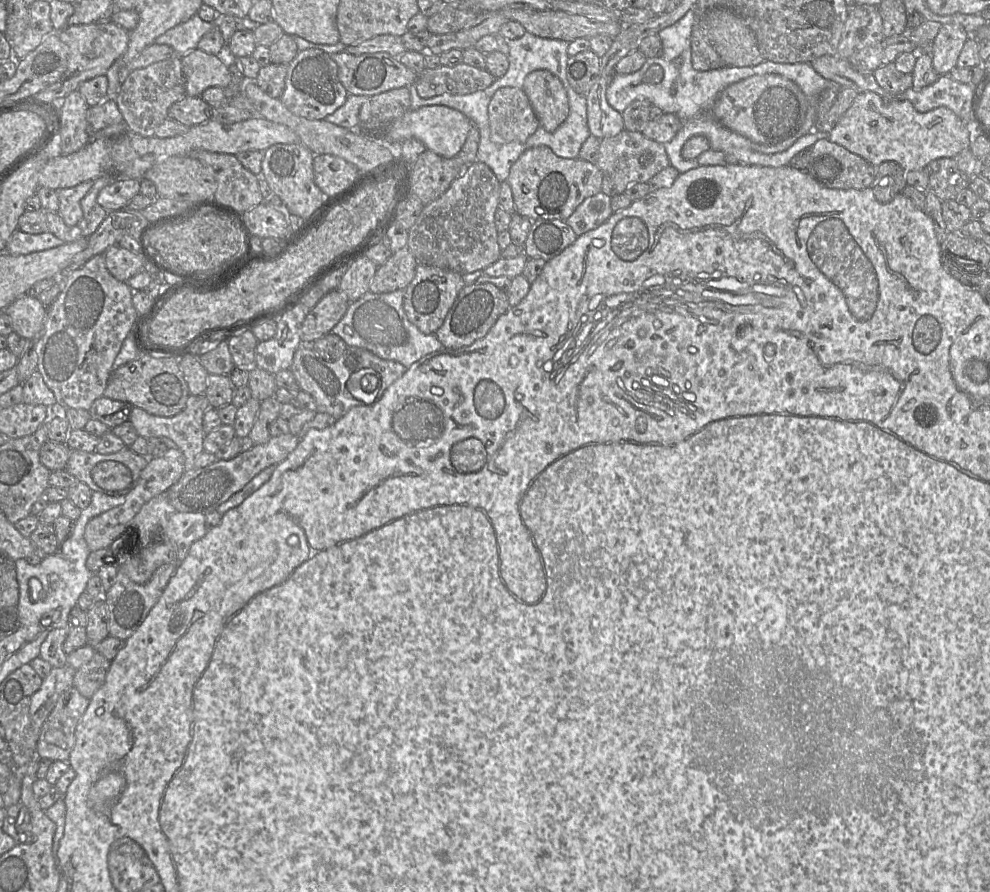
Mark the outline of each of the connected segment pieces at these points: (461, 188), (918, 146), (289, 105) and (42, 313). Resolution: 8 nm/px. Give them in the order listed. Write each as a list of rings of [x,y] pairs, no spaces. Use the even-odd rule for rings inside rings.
[[[479,161],[469,164],[441,196],[423,207],[408,230],[407,247],[418,264],[465,275],[495,263],[502,251],[494,218],[499,191],[500,181],[488,165]]]
[[[874,92],[859,93],[836,125],[828,134],[824,134],[831,142],[859,155],[874,167],[885,161],[894,161],[906,172],[925,170],[931,161],[938,158],[954,158],[961,151],[970,149],[974,135],[970,124],[965,123],[947,107],[922,113],[917,111],[910,101],[886,100]]]
[[[320,49],[299,51],[288,65],[286,84],[280,98],[284,106],[294,115],[309,120],[322,120],[341,107],[348,92],[338,77],[338,66],[330,54]]]
[[[30,293],[25,294],[3,311],[10,316],[13,330],[21,337],[30,340],[43,333],[48,308],[38,297]]]

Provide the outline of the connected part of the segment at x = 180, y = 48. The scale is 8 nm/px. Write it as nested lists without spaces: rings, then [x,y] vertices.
[[[198,13],[155,39],[156,44],[172,47],[174,55],[182,59],[187,53],[198,48],[201,38],[213,29],[214,22],[206,22]]]

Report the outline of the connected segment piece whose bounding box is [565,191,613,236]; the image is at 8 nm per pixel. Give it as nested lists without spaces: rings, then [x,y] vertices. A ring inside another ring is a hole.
[[[602,191],[586,198],[565,221],[577,236],[596,229],[613,213],[611,197]]]

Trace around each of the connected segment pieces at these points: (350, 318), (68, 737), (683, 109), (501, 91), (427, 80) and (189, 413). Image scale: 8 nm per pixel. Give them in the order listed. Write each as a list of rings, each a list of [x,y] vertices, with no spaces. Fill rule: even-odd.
[[[404,290],[381,294],[367,292],[349,304],[345,315],[334,326],[332,333],[342,338],[348,346],[366,349],[382,359],[396,361],[409,368],[422,357],[444,347],[435,334],[424,334],[410,322],[403,308],[403,299]]]
[[[74,686],[60,695],[40,731],[36,747],[39,758],[69,761],[76,728],[89,701]]]
[[[689,10],[679,21],[658,32],[662,41],[662,56],[647,58],[644,65],[631,74],[616,74],[607,87],[606,98],[611,107],[622,112],[635,100],[649,100],[666,114],[675,114],[683,122],[675,137],[664,144],[670,165],[680,173],[685,173],[700,165],[696,159],[684,159],[681,153],[685,142],[695,135],[702,135],[709,140],[711,149],[727,151],[730,148],[751,149],[752,142],[743,135],[730,130],[718,122],[711,113],[719,95],[730,85],[743,79],[765,74],[778,74],[793,81],[799,89],[815,104],[819,94],[829,86],[840,86],[822,77],[808,63],[776,63],[764,60],[756,66],[735,67],[724,66],[719,69],[698,71],[692,66],[691,35],[696,23],[696,13]]]
[[[499,88],[488,105],[491,140],[524,143],[540,126],[523,89]]]
[[[461,63],[454,67],[426,68],[417,76],[415,86],[421,98],[429,99],[445,93],[465,95],[484,90],[495,80],[486,69]]]
[[[189,395],[185,408],[175,416],[162,417],[147,413],[141,408],[133,406],[131,409],[129,420],[136,429],[138,436],[144,438],[150,437],[167,437],[171,439],[181,450],[185,457],[185,471],[195,468],[195,459],[203,450],[204,432],[203,417],[204,413],[209,409],[210,403],[205,396]]]

